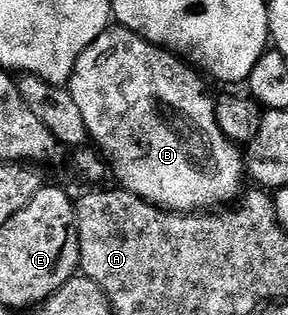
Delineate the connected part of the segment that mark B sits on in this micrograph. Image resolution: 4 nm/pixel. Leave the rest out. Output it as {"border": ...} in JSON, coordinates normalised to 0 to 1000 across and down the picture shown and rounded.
{"border":[[[389,76],[285,165],[229,276],[285,352],[285,381],[299,381],[309,441],[368,505],[385,562],[403,562],[417,575],[406,581],[465,622],[594,679],[736,673],[788,657],[816,644],[851,600],[851,492],[837,467],[757,406],[750,311],[722,302],[722,273],[705,254],[698,225],[639,187],[510,133],[434,83]]]}

